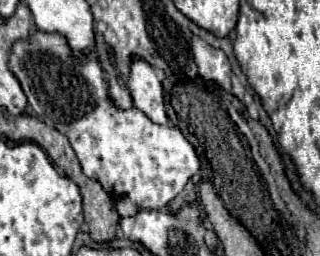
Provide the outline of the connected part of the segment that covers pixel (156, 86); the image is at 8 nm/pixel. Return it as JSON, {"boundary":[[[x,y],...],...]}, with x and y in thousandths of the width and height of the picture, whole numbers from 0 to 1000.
{"boundary":[[[444,230],[413,238],[406,285],[406,363],[419,418],[456,441],[456,457],[488,488],[519,488],[519,418],[513,418],[513,363],[506,316],[494,309],[481,262],[456,254]]]}

